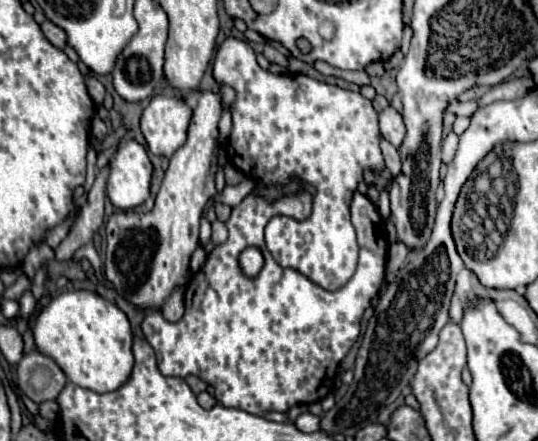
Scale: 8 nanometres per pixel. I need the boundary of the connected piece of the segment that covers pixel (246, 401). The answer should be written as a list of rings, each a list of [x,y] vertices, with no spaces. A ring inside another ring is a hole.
[[[360,192],[352,198],[352,218],[356,218],[356,234],[360,246],[358,268],[354,276],[336,292],[328,292],[322,286],[314,284],[308,276],[300,274],[294,268],[282,268],[266,248],[264,228],[274,216],[290,216],[298,222],[310,216],[310,196],[296,194],[286,196],[274,204],[268,204],[264,198],[248,194],[238,206],[232,208],[230,218],[226,220],[228,240],[222,246],[216,246],[202,270],[196,274],[194,282],[186,290],[186,314],[180,322],[168,322],[162,312],[152,310],[144,322],[142,332],[148,344],[154,348],[158,358],[158,368],[164,376],[198,376],[206,384],[214,386],[216,400],[228,408],[240,408],[244,412],[264,416],[266,412],[286,412],[292,406],[312,404],[322,400],[336,378],[338,366],[342,358],[348,354],[356,338],[360,336],[360,318],[364,310],[370,306],[370,300],[378,294],[378,288],[384,280],[386,258],[388,258],[388,240],[386,240],[386,224],[378,214],[376,206],[362,196]],[[246,246],[258,246],[264,254],[264,268],[256,278],[246,278],[238,266],[238,254]]]

